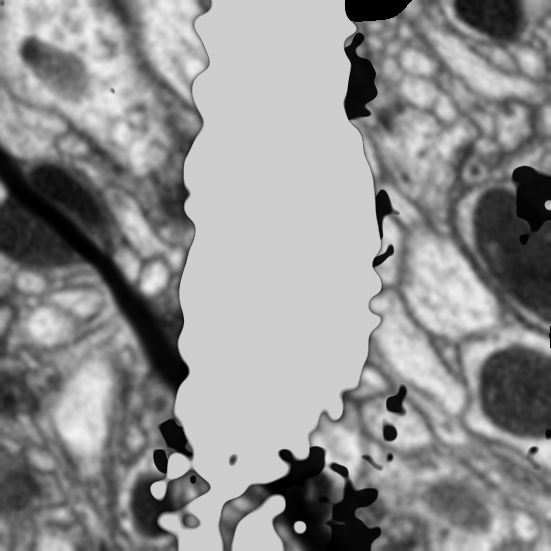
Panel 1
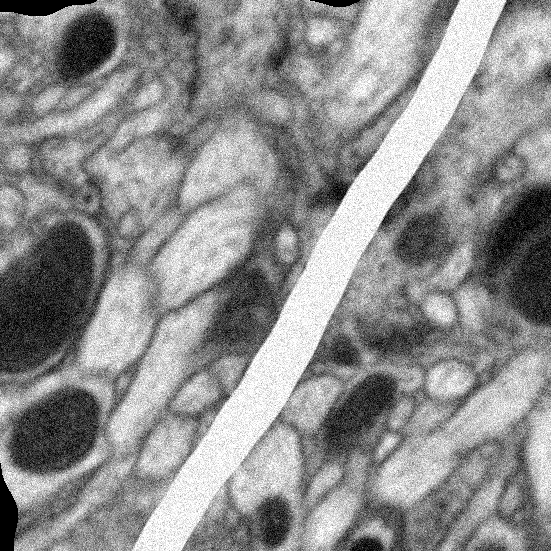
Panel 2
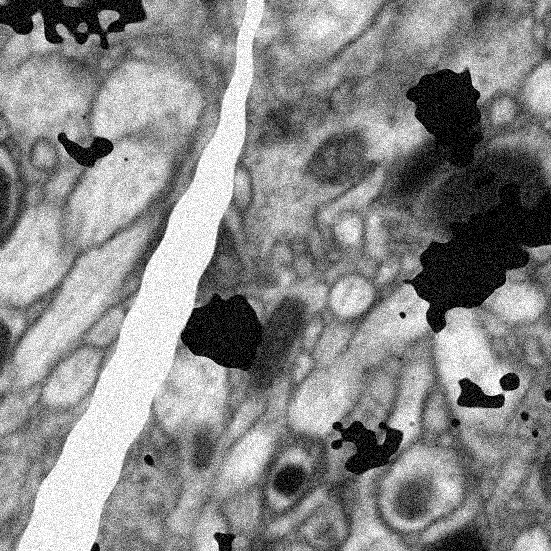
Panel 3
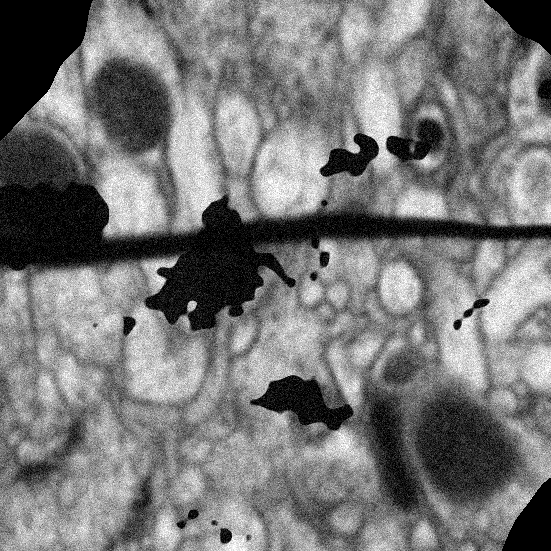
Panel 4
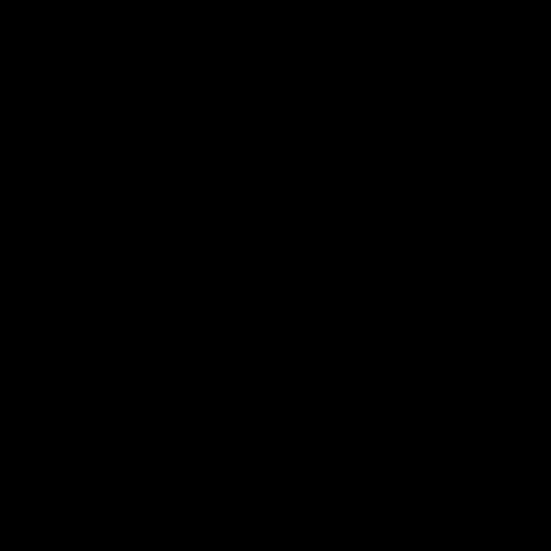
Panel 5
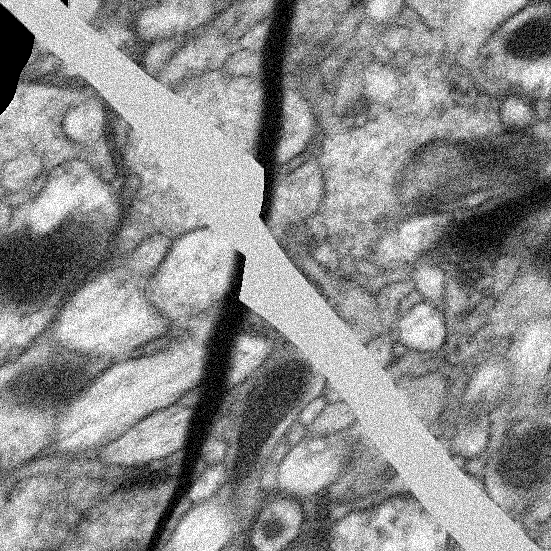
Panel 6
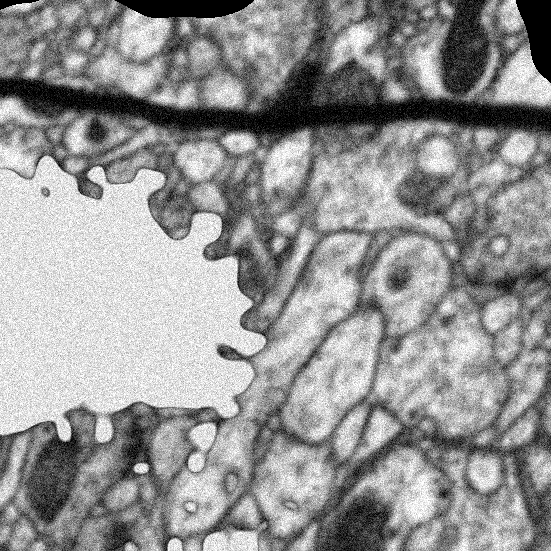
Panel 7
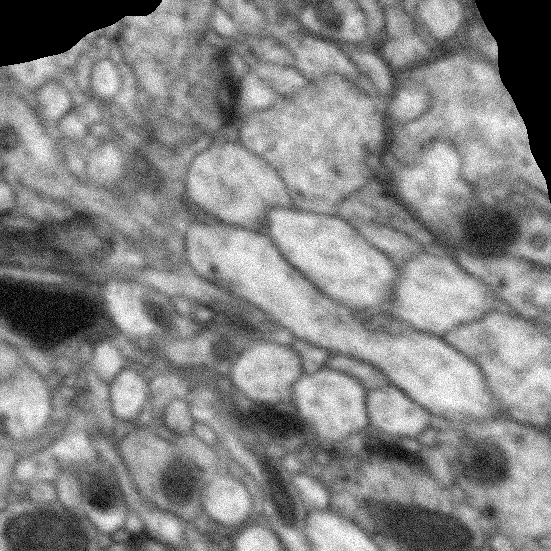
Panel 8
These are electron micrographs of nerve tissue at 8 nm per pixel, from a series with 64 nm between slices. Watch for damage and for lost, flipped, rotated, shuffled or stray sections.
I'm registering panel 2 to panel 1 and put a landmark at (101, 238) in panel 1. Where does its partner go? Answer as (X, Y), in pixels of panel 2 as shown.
(496, 270)

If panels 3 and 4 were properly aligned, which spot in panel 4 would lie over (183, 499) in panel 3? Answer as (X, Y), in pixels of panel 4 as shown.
(343, 55)

